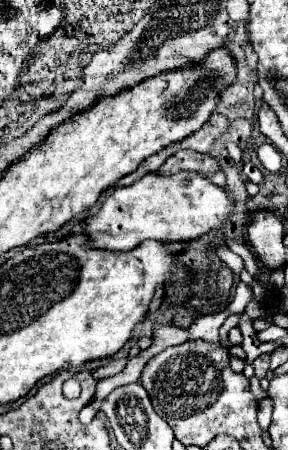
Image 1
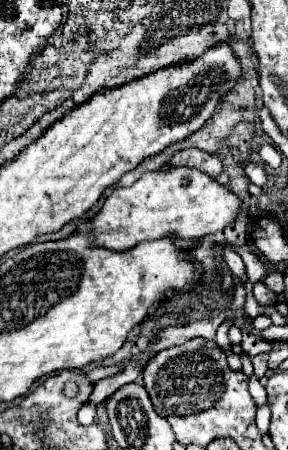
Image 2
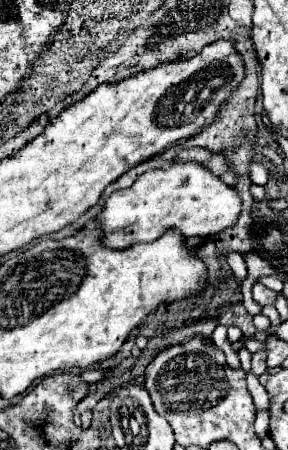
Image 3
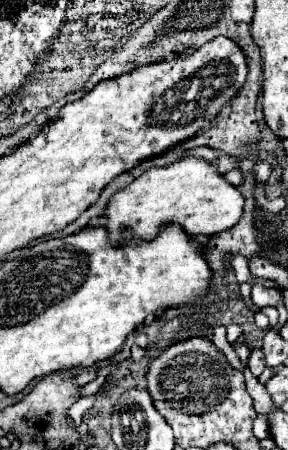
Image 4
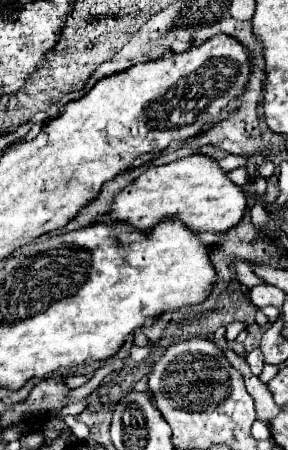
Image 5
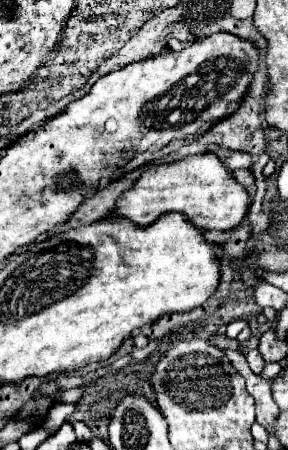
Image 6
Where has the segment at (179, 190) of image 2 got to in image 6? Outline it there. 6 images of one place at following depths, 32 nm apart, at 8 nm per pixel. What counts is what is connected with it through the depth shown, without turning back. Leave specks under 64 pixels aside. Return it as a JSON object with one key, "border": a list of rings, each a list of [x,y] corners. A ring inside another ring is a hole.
{"border":[[[200,154],[156,168],[150,166],[132,188],[118,196],[112,214],[144,228],[154,224],[162,214],[182,212],[198,230],[232,230],[246,218],[248,208],[250,196],[246,188],[230,176],[230,170],[214,154]]]}

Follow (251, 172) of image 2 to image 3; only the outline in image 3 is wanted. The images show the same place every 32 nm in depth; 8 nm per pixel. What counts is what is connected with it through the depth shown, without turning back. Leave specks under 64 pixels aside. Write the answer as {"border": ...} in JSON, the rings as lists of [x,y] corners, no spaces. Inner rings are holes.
{"border":[[[252,162],[250,164],[250,178],[252,178],[254,184],[264,186],[268,182],[268,176],[270,174],[268,174],[268,168],[264,164],[258,164],[258,162]]]}

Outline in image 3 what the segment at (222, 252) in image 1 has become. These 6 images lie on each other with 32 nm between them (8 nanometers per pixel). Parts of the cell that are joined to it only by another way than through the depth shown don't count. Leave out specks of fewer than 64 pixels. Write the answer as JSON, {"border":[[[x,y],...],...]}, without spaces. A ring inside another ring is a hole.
{"border":[[[226,252],[226,262],[228,262],[232,274],[236,276],[236,280],[242,282],[246,278],[246,262],[244,262],[242,254],[238,254],[238,252]]]}

